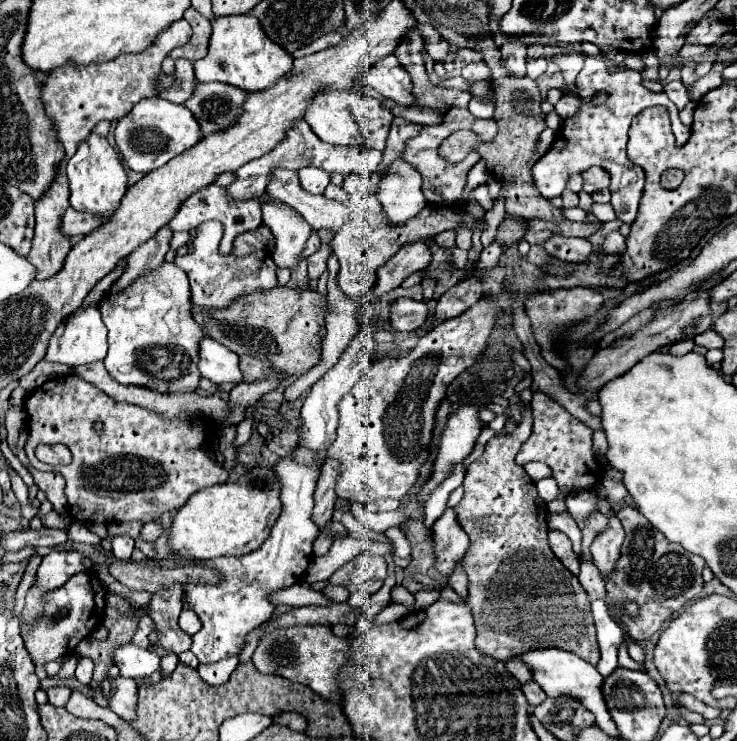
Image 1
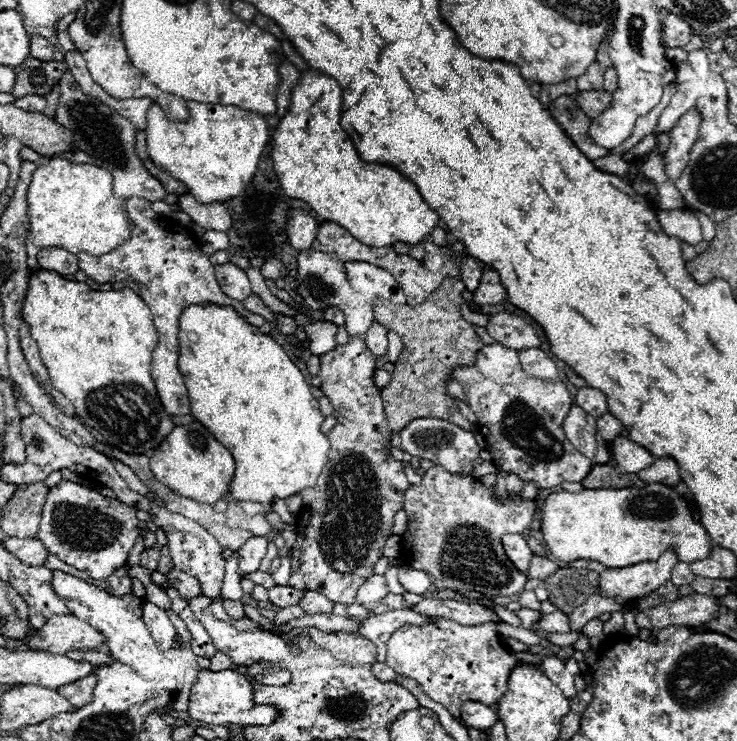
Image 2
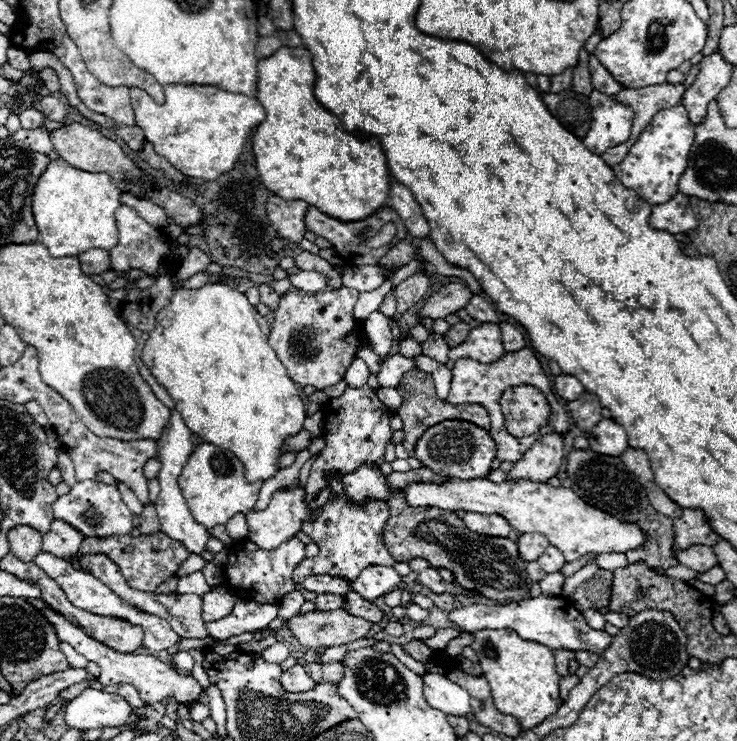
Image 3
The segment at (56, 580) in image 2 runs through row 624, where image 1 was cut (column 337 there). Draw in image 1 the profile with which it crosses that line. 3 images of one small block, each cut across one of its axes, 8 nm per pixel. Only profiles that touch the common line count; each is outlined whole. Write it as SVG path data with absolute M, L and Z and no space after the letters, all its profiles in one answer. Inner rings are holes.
M360 90L356 92L322 92L312 98L308 106L308 116L304 118L312 132L328 144L334 146L368 146L368 148L386 148L386 138L394 116L390 110L382 108L376 98L364 96Z

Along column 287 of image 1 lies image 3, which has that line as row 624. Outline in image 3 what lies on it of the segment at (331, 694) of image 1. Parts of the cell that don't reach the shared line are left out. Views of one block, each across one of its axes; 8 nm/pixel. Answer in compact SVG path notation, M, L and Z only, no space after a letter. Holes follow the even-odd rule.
M644 610L630 618L628 626L614 636L612 648L600 654L600 660L606 660L606 668L610 666L610 676L622 672L636 672L648 678L666 680L680 674L688 666L688 652L686 652L686 634L682 632L680 624L670 612L664 610Z

